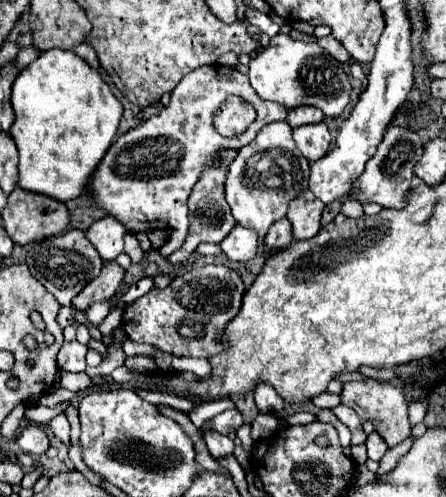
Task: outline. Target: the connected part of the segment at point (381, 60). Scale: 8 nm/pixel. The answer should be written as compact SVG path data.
M401 1L399 5L387 9L383 17L385 17L385 29L377 43L375 59L371 61L367 89L361 95L359 103L353 107L351 115L339 127L335 147L325 157L311 163L309 189L323 203L331 203L353 189L353 183L365 171L367 161L375 155L379 143L383 141L389 121L393 119L395 111L399 109L399 105L405 101L407 93L413 87L413 57L411 57L413 55L413 47L411 47L413 25L407 13L407 3Z

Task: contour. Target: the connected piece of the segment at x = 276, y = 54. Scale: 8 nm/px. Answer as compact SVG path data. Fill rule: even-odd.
M275 35L269 45L251 59L249 79L257 95L267 101L277 101L287 109L313 105L325 113L333 113L333 117L341 115L351 93L351 81L343 65L319 45L295 41L289 35Z

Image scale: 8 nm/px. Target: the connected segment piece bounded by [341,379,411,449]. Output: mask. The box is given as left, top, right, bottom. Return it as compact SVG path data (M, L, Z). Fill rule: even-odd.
M375 379L349 381L349 383L345 383L345 387L341 391L341 403L351 407L363 421L371 421L375 425L375 431L379 431L381 437L385 437L385 443L389 445L389 449L409 437L411 423L409 423L409 415L407 415L407 399L401 389L397 389L389 383L379 383ZM401 429L405 429L407 435L401 435Z

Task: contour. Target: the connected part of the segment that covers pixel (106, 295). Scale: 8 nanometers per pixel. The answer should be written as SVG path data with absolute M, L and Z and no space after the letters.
M105 261L101 273L97 279L93 279L75 299L73 299L73 307L79 309L79 311L87 311L91 305L95 303L103 303L103 301L109 301L117 289L119 289L119 283L123 279L123 269L117 265L117 263L109 263Z

